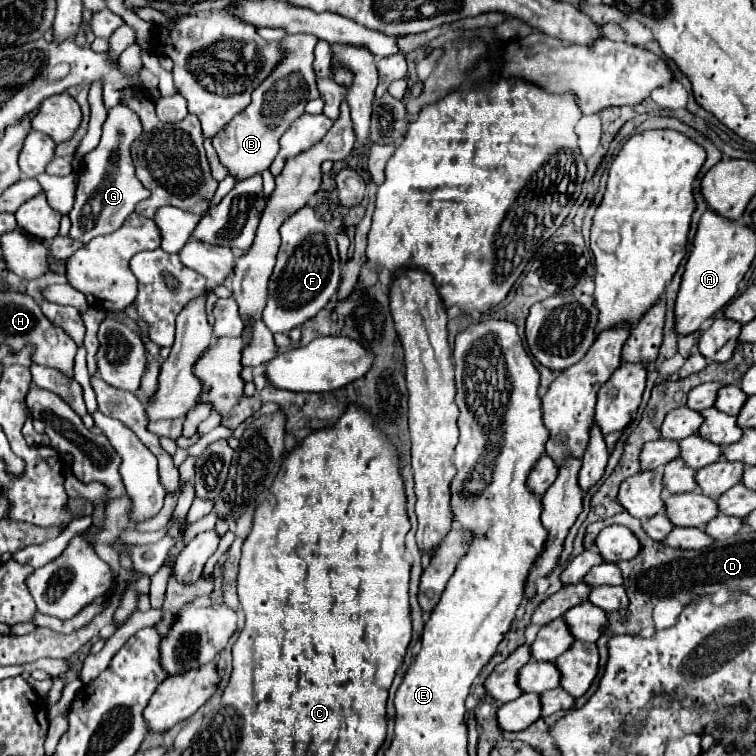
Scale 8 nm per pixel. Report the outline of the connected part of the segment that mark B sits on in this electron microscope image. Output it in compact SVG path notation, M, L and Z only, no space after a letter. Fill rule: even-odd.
M288 35L280 41L286 51L282 65L252 93L252 103L238 113L218 135L214 135L212 145L218 153L220 163L228 169L228 173L236 179L236 183L254 177L270 167L278 153L278 139L284 133L284 127L292 125L298 119L298 107L304 107L308 101L318 97L318 89L314 83L314 45L318 37L314 35ZM268 121L276 121L276 127L268 127Z

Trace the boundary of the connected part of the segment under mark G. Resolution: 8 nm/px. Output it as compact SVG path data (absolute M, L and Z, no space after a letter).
M116 105L108 111L108 119L102 127L102 139L96 149L92 149L82 159L82 171L78 173L78 189L74 209L70 211L70 237L82 243L92 241L98 235L108 235L122 227L126 217L134 211L136 203L150 197L150 191L134 175L134 165L130 157L132 141L142 133L142 125L136 113Z

